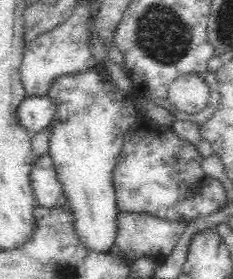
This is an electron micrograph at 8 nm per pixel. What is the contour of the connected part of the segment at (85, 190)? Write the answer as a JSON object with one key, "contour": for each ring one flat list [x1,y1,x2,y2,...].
{"contour":[[99,66,92,68,91,70,80,72,80,74,72,74,70,76,64,76,56,78,56,82,52,85,48,95,52,98,53,102,56,102,58,111,55,119,49,125,50,131,52,131,52,136,50,136,49,142,49,153,53,163,55,164,55,169,57,172,57,178,61,182,61,187,63,188,63,194,67,196,67,209,73,214,74,217,74,232,77,239,80,241,80,245,84,248,98,254,98,255,110,255,115,253,115,243,116,236,118,236,118,222,119,222,119,210,116,202,116,191,114,188,114,181,112,172,114,172,115,166,118,159,121,156,123,149,123,142,125,140,125,135,131,129,131,126,139,119,140,109,136,107,133,102,133,95,120,91,117,87,114,87,110,83,110,80,106,80,107,76,103,75]]}

